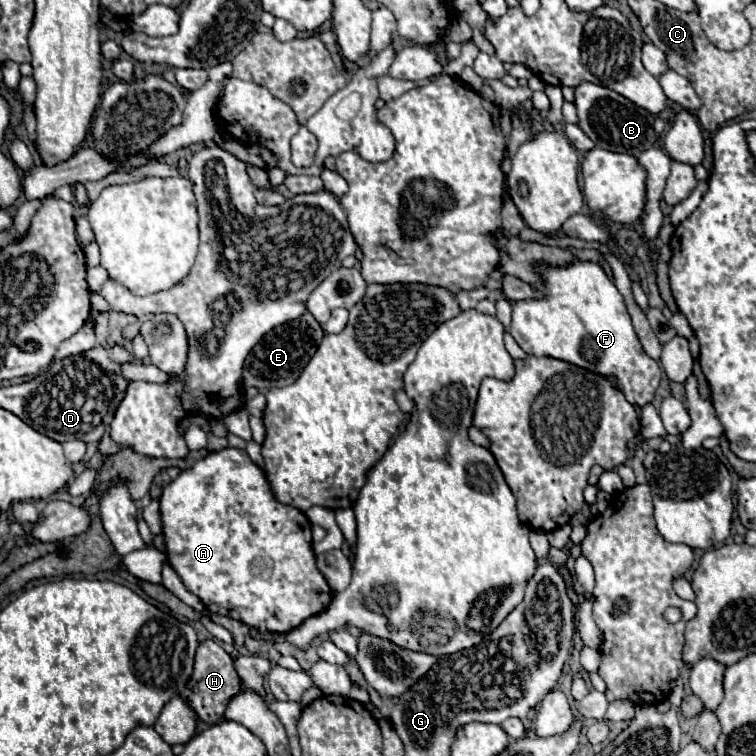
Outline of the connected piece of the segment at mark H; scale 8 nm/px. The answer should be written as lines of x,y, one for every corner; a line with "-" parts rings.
206,640
198,646
196,652
196,664
194,664
194,674
190,678
190,684
186,684
182,696
188,698
190,706
194,708
194,712
198,714
198,718
206,724
214,724
218,720
222,720
226,704
230,700
230,696
234,692
238,692
240,686
240,678
232,666
232,658
212,640

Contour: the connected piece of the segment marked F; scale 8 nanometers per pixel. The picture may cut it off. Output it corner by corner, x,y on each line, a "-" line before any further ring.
578,262
566,268
540,264
536,272
544,278
544,298
512,304
510,334
518,346
530,356
558,358
612,380
630,404
640,408
652,404
662,378
660,366
644,352
624,300
602,266
594,262

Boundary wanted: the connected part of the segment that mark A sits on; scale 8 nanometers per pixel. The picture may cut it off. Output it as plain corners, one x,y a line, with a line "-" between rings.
224,448
212,452
192,468
184,470
164,488
160,514
170,566
182,578
184,586
196,594
210,612
230,616
262,632
284,634
330,604
332,590
316,568
312,552
312,522
304,512
284,506
274,498
266,474
244,450

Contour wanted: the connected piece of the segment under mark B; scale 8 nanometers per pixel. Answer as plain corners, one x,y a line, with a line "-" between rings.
582,82
580,86
574,88
574,94
576,94
574,104
580,118
578,126
598,148
604,148
610,152
622,152
638,158
638,154
642,154
648,148
654,148
654,144
658,142
658,134
654,132
656,116
636,106
622,94
592,82

